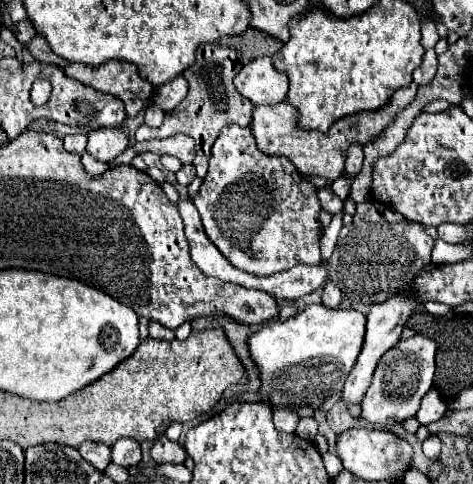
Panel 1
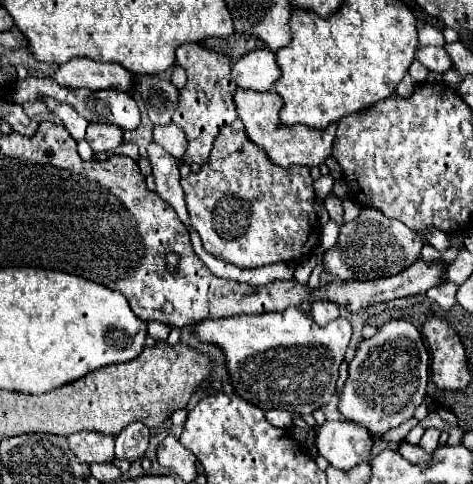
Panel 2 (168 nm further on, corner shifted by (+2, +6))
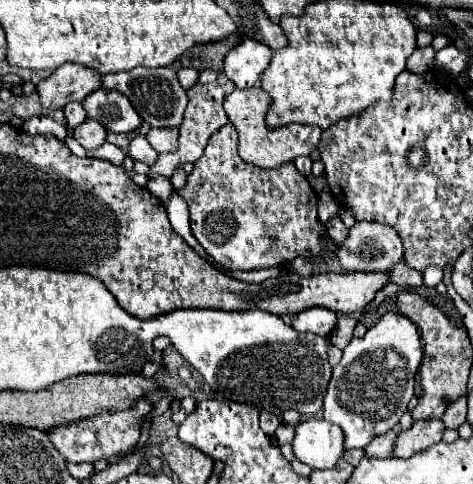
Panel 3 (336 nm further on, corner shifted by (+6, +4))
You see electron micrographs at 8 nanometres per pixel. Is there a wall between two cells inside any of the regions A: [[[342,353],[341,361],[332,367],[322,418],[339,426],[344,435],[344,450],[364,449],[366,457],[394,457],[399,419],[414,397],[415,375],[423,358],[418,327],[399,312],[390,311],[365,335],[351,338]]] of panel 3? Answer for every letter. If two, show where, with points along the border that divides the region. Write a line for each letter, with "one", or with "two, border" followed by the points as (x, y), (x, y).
A: two, border (397, 429), (387, 430), (383, 434), (377, 435), (363, 448)

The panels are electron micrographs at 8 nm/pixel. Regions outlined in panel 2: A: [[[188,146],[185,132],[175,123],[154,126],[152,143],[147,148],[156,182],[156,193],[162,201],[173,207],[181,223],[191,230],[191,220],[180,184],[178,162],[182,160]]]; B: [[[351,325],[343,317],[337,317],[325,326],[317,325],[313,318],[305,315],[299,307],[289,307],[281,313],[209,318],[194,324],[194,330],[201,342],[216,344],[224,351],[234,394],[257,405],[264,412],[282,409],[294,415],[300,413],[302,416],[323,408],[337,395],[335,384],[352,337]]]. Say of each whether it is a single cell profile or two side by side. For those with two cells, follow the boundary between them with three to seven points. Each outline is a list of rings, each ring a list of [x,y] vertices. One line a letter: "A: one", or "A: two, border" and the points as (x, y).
A: two, border (152, 142), (159, 144), (178, 161)
B: one

